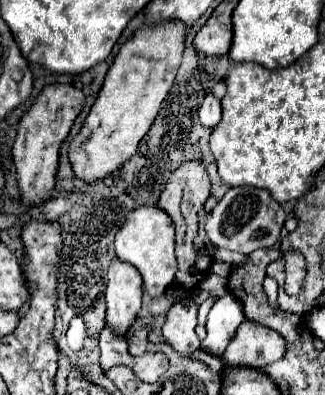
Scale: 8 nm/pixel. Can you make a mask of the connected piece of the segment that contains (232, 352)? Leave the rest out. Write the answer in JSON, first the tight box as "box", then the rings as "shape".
{"box":[219,319,285,369],"shape":[[[245,319],[219,359],[223,367],[263,369],[283,359],[285,353],[285,339],[277,331]]]}

